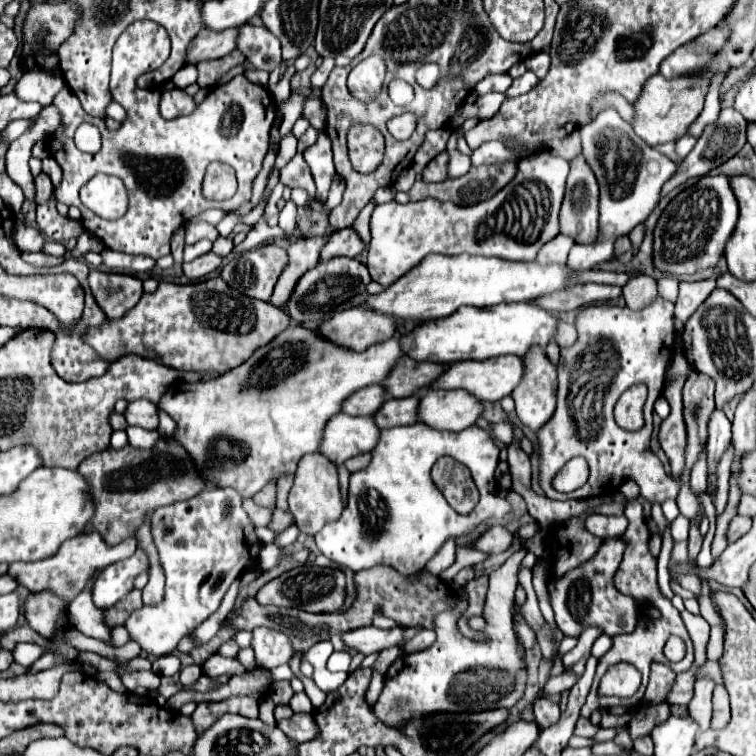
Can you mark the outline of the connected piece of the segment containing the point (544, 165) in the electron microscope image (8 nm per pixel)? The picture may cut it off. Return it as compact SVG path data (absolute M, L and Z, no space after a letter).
M549 152L535 154L533 158L523 158L519 162L515 178L499 190L499 194L487 202L481 202L479 206L455 206L453 202L439 202L435 198L399 204L399 202L387 202L379 204L371 216L371 244L369 244L369 260L367 268L375 282L381 286L391 286L391 282L397 282L401 276L411 272L427 254L445 254L445 256L457 256L457 254L473 254L473 256L497 256L503 260L519 260L529 262L535 260L539 248L553 240L559 234L559 208L565 194L565 182L569 176L571 164L565 158L553 156Z

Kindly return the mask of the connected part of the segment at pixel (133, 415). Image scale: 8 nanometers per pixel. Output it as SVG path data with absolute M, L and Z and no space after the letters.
M135 400L129 402L125 410L125 420L131 426L141 426L145 430L157 430L159 428L159 416L157 406L149 400Z

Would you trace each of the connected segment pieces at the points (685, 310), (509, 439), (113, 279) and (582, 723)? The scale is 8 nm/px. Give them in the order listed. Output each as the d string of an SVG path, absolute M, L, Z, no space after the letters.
M715 280L703 282L681 282L679 298L675 302L675 316L685 326L685 322L693 316L693 312L707 300L707 296L715 290Z
M493 424L493 436L505 446L515 442L515 432L513 432L511 424Z
M91 270L89 288L97 306L109 320L123 318L143 296L141 280L129 274Z
M579 718L579 720L577 720L577 726L575 726L575 734L577 734L577 736L593 738L597 730L599 730L599 726L591 724L591 720L587 720L587 718Z

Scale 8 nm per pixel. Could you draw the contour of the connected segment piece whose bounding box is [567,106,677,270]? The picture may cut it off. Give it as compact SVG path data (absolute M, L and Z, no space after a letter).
M611 106L601 110L591 124L581 128L581 142L583 154L601 186L599 236L591 244L575 244L569 252L567 264L577 270L591 270L597 264L609 262L615 252L615 240L619 236L627 236L651 214L651 210L659 204L663 184L677 172L677 164L647 146L641 138L635 138L629 122L625 122Z

